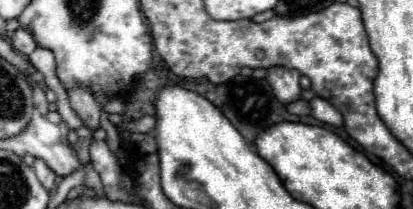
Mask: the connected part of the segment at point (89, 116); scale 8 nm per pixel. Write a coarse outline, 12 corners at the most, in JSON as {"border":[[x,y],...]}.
{"border":[[88,87],[70,89],[72,109],[90,129],[100,127],[100,103]]}

